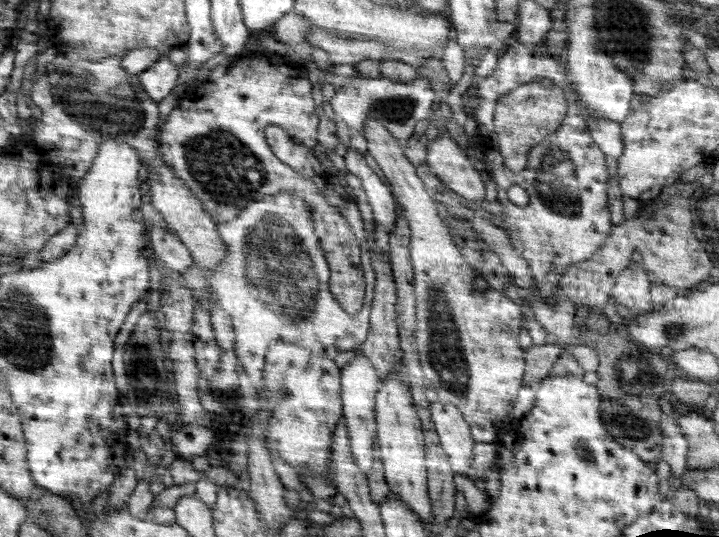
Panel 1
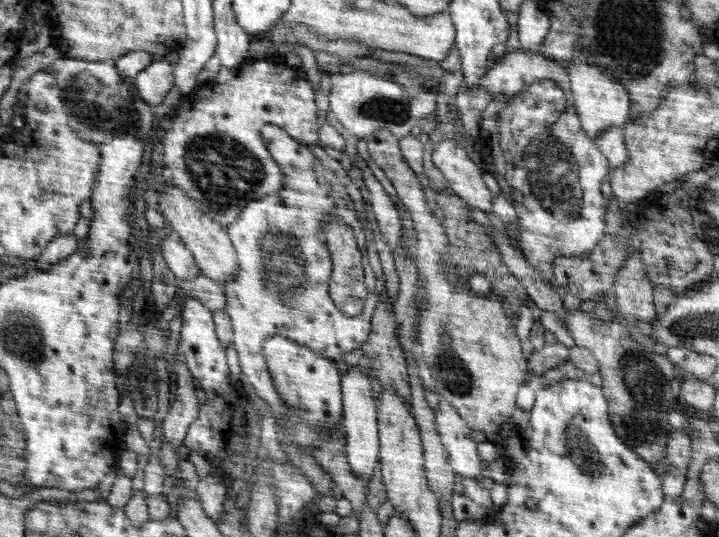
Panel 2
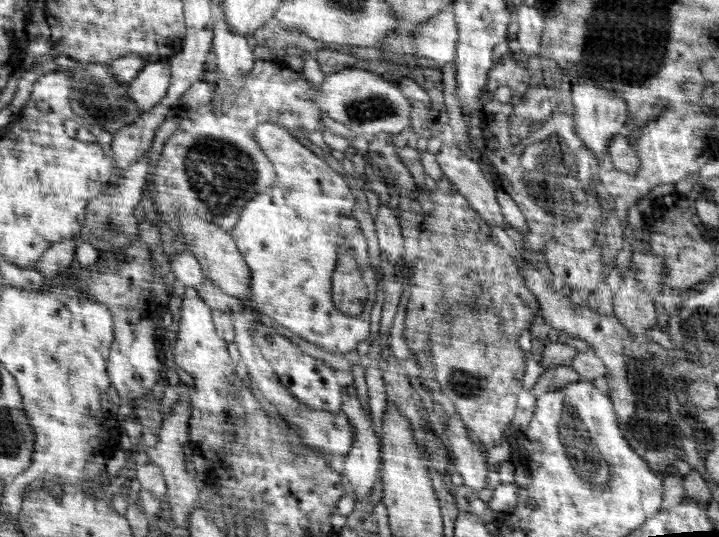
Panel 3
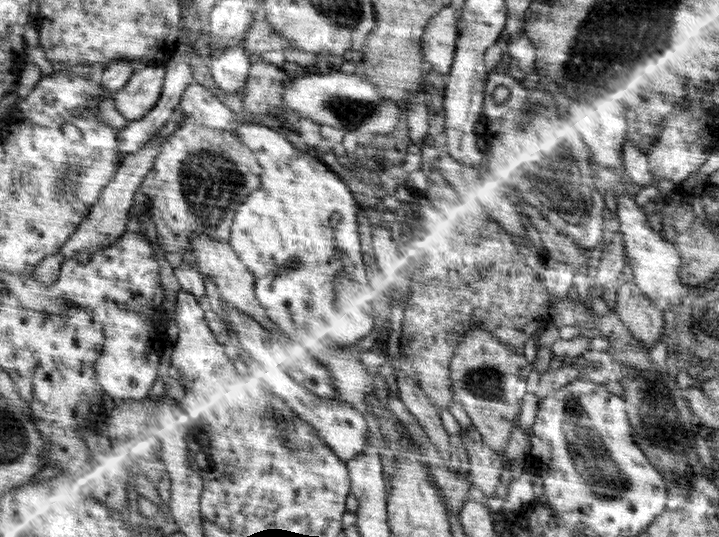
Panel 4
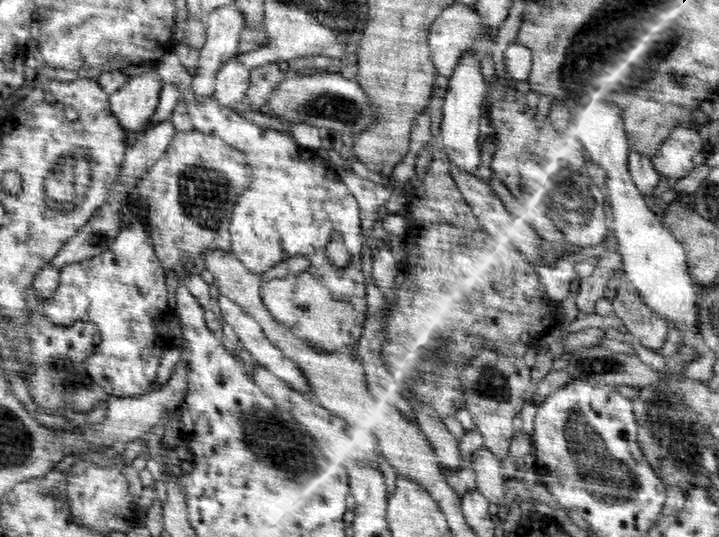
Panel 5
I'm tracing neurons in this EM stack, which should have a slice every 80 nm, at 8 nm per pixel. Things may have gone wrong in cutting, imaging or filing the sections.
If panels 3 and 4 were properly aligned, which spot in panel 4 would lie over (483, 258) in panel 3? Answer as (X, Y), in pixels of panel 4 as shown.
(488, 255)

